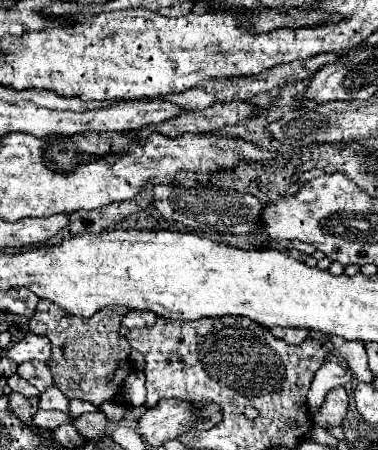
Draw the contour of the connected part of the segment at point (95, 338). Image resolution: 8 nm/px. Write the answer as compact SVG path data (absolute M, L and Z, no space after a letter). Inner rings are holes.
M41 299L35 311L35 317L29 321L29 329L35 335L49 337L51 341L51 357L47 367L53 375L53 385L67 399L83 399L93 405L101 401L113 399L123 385L125 375L131 373L131 345L125 337L117 337L121 327L121 319L129 313L125 307L109 307L93 317L77 317L65 313L65 309L53 305L53 301Z

